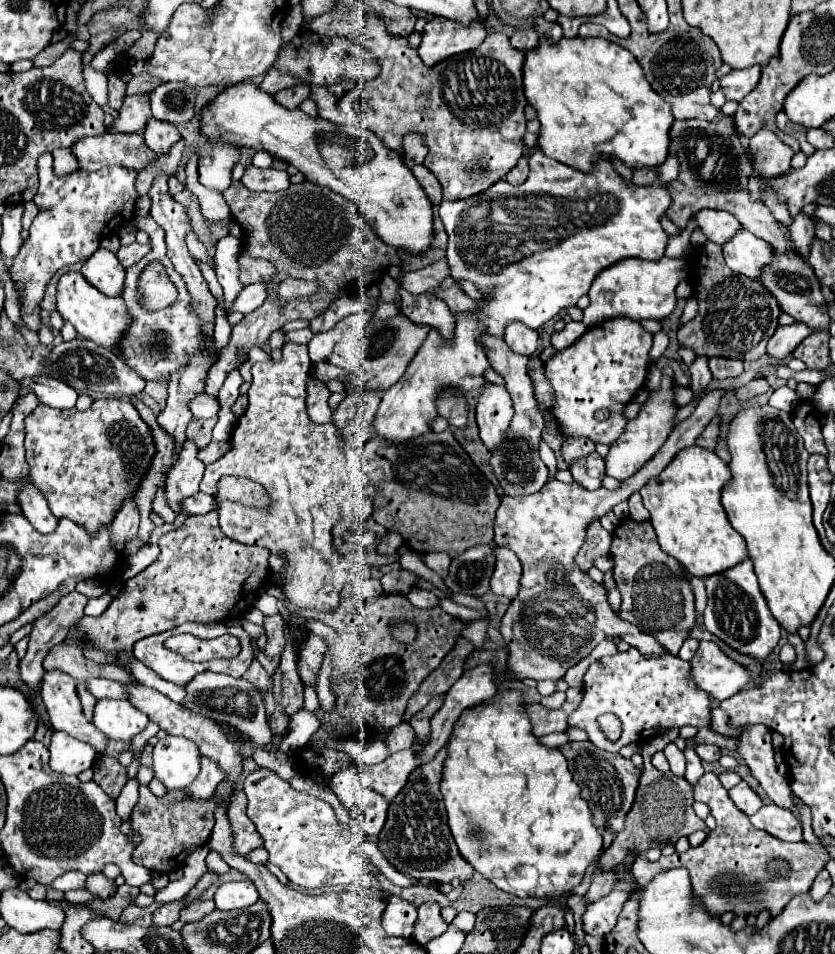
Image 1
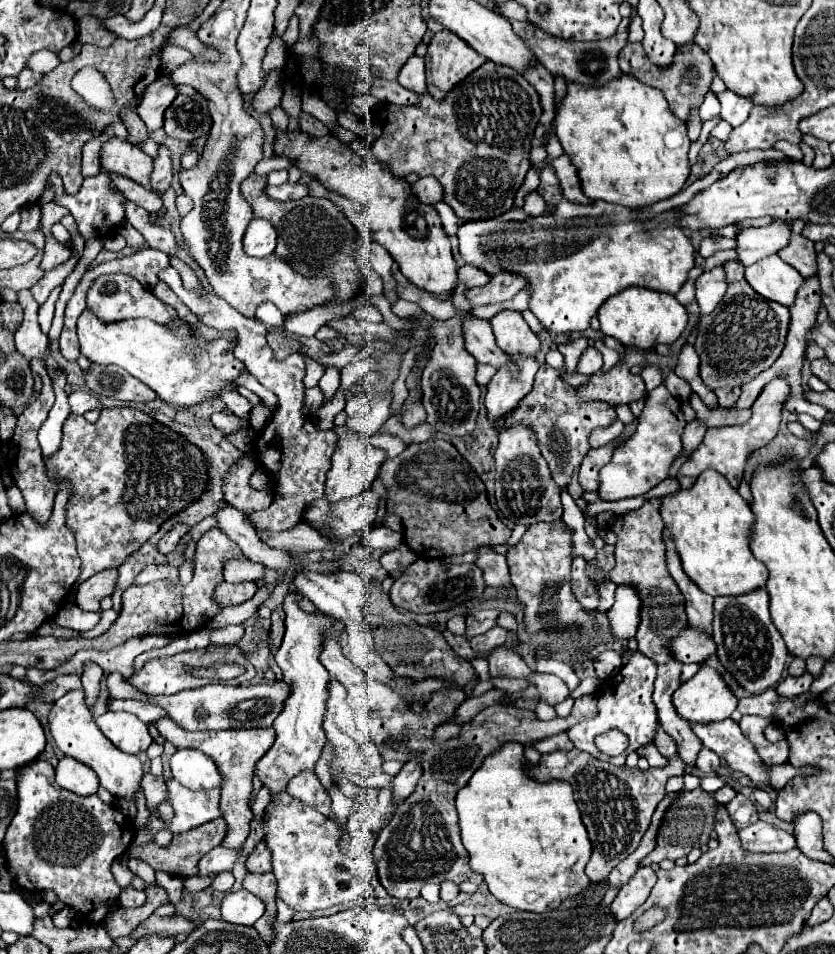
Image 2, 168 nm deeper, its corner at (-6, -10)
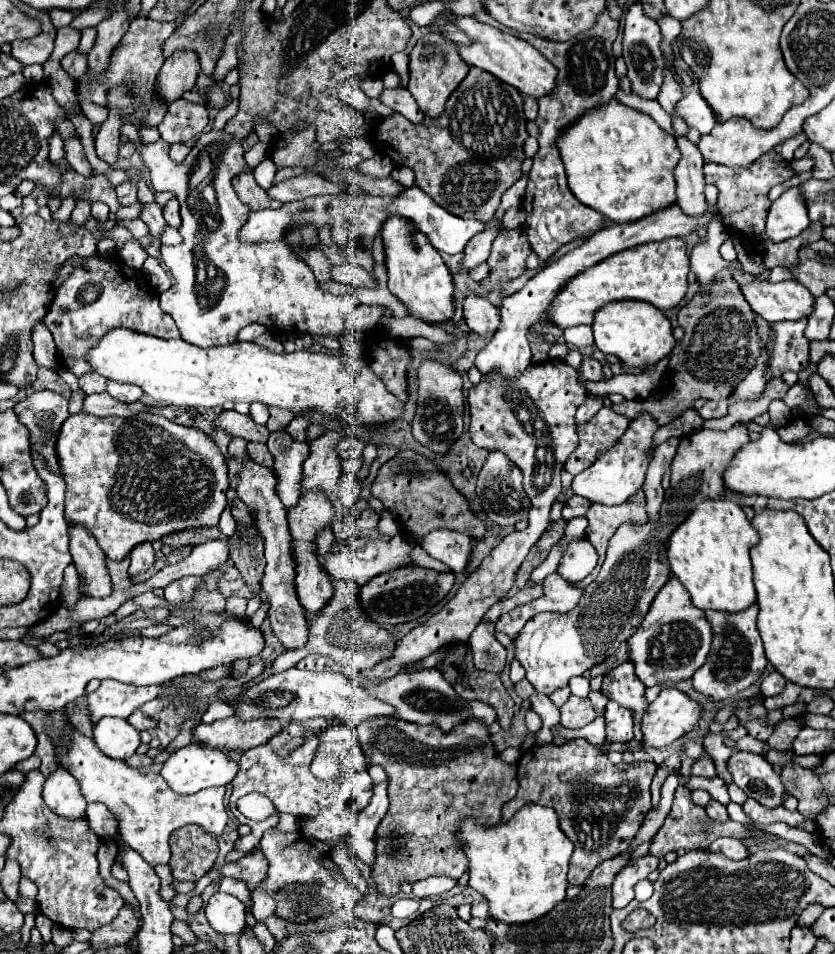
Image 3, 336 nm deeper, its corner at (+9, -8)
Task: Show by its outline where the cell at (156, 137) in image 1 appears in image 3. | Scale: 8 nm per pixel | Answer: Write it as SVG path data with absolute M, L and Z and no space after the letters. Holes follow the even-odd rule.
M123 182L117 186L117 196L119 196L119 202L123 206L129 206L129 204L135 204L137 202L137 182Z

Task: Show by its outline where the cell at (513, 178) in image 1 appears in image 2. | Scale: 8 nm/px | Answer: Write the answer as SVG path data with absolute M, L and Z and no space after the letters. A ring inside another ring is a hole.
M532 192L532 194L528 194L528 198L526 198L524 212L526 212L528 216L540 216L540 214L544 212L544 206L546 206L544 198L542 198L538 192Z

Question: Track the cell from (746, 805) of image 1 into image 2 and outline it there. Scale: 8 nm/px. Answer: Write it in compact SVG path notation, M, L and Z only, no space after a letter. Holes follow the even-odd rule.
M738 792L736 798L726 806L726 810L728 810L728 816L732 818L732 822L734 822L734 826L736 826L738 830L758 822L756 806L754 806L744 794L740 794L740 792Z

